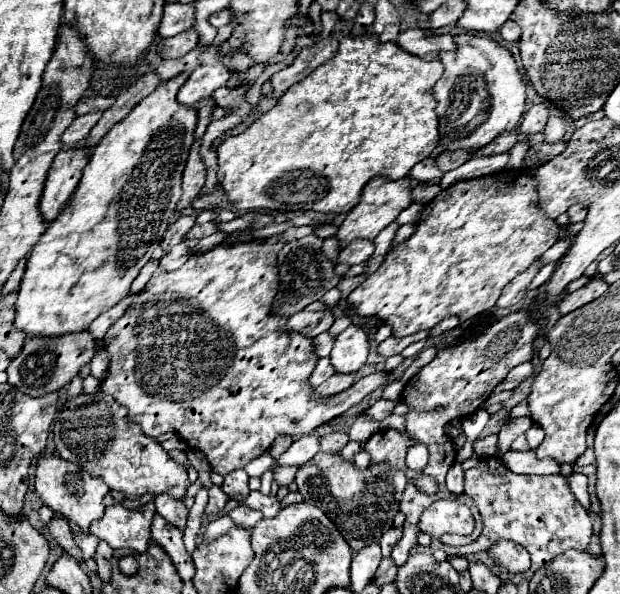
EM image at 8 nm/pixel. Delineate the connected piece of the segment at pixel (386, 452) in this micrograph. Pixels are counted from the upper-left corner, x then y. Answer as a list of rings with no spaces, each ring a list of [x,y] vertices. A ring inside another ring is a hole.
[[[518,310],[518,312],[512,312],[512,314],[504,316],[504,318],[500,318],[484,334],[480,334],[476,338],[464,340],[460,344],[440,342],[436,346],[438,348],[436,358],[430,364],[426,364],[416,376],[412,376],[410,382],[406,384],[404,392],[402,392],[402,400],[412,408],[406,414],[406,428],[402,432],[398,432],[398,430],[376,432],[366,442],[366,452],[370,452],[372,464],[378,464],[378,462],[386,460],[390,466],[402,470],[406,474],[406,478],[410,480],[406,490],[404,490],[402,502],[400,502],[400,512],[404,512],[404,516],[406,516],[404,536],[400,538],[400,542],[392,550],[392,558],[394,558],[396,566],[404,566],[404,562],[410,556],[410,548],[416,544],[416,538],[420,534],[420,530],[418,530],[420,514],[436,500],[454,498],[452,494],[448,494],[448,490],[444,486],[444,478],[446,478],[448,468],[456,460],[456,448],[454,448],[454,442],[446,442],[444,424],[448,424],[454,418],[464,418],[464,416],[476,412],[486,402],[486,398],[492,394],[492,390],[506,378],[506,374],[514,366],[532,360],[532,356],[534,356],[532,342],[536,338],[536,334],[538,334],[538,326],[530,320],[528,312],[526,310]],[[436,406],[442,406],[444,410],[438,412]],[[416,440],[424,442],[428,446],[428,452],[430,452],[428,466],[424,470],[418,470],[418,472],[410,470],[406,466],[406,462],[404,462],[408,446],[412,442],[416,442]],[[424,474],[434,476],[438,480],[438,484],[440,484],[440,490],[434,496],[428,496],[428,494],[420,492],[414,486],[414,480],[418,476],[424,476]]]

